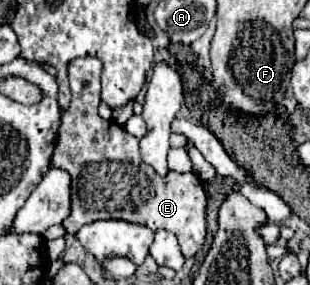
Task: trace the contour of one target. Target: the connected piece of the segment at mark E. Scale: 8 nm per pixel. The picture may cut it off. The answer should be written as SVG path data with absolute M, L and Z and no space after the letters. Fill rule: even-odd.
M83 57L69 63L69 81L71 81L73 97L71 97L69 109L63 111L61 115L61 125L57 131L57 141L51 157L51 167L63 169L71 175L71 213L63 221L63 227L69 235L75 235L83 225L91 221L117 219L117 221L127 221L135 225L145 225L153 231L165 229L175 233L183 257L191 259L203 247L205 229L207 229L207 221L205 221L207 195L205 195L205 189L201 187L201 179L195 173L181 175L175 171L169 171L167 177L161 177L159 173L155 173L155 169L151 169L151 165L147 165L141 159L139 139L135 139L121 127L117 129L113 121L107 121L97 113L97 107L101 101L99 75L101 75L101 61L95 57Z

